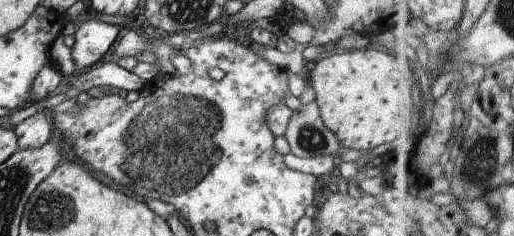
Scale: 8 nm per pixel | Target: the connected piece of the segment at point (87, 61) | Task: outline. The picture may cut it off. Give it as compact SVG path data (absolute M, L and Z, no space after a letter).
M87 20L85 24L77 25L74 33L75 44L71 48L72 58L74 59L76 69L89 69L96 62L99 62L109 50L121 28L118 25L107 24L103 20Z

